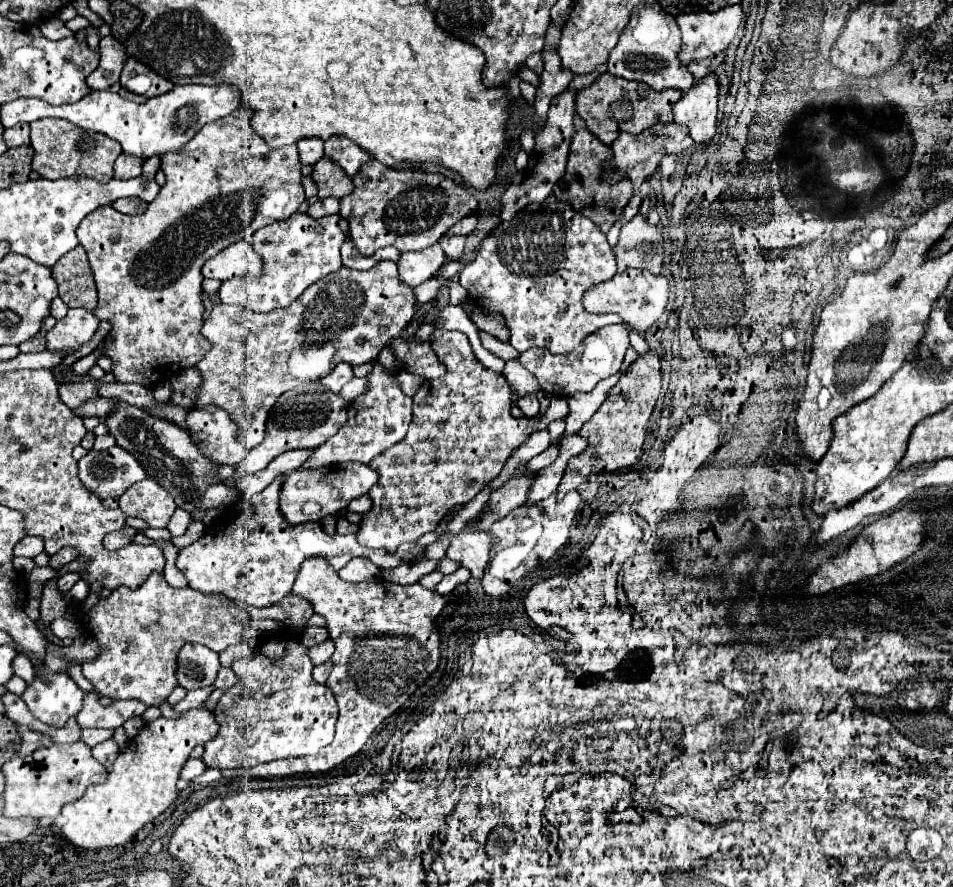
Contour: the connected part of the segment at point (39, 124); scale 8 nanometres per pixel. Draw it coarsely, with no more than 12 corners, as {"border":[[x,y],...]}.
{"border":[[62,118],[30,124],[40,178],[112,180],[122,148]]}

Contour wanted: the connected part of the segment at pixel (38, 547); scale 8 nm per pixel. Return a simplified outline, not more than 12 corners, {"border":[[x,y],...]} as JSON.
{"border":[[24,536],[14,556],[34,558],[44,550],[38,536]]}

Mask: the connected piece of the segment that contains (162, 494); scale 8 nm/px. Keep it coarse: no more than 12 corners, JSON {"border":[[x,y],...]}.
{"border":[[149,477],[120,496],[126,516],[166,528],[174,498]]}

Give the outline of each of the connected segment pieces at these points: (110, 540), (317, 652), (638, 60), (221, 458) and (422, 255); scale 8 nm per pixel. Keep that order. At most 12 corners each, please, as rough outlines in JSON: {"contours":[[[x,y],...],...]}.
{"contours":[[[124,526],[122,530],[104,536],[108,550],[118,550],[134,540],[136,528]],[[332,640],[310,648],[308,656],[314,664],[322,664],[332,656]],[[640,4],[608,56],[608,72],[654,90],[688,90],[680,30]],[[222,408],[188,412],[190,436],[218,464],[240,464],[246,448]],[[438,244],[404,252],[400,280],[414,288],[430,280],[444,262]]]}

